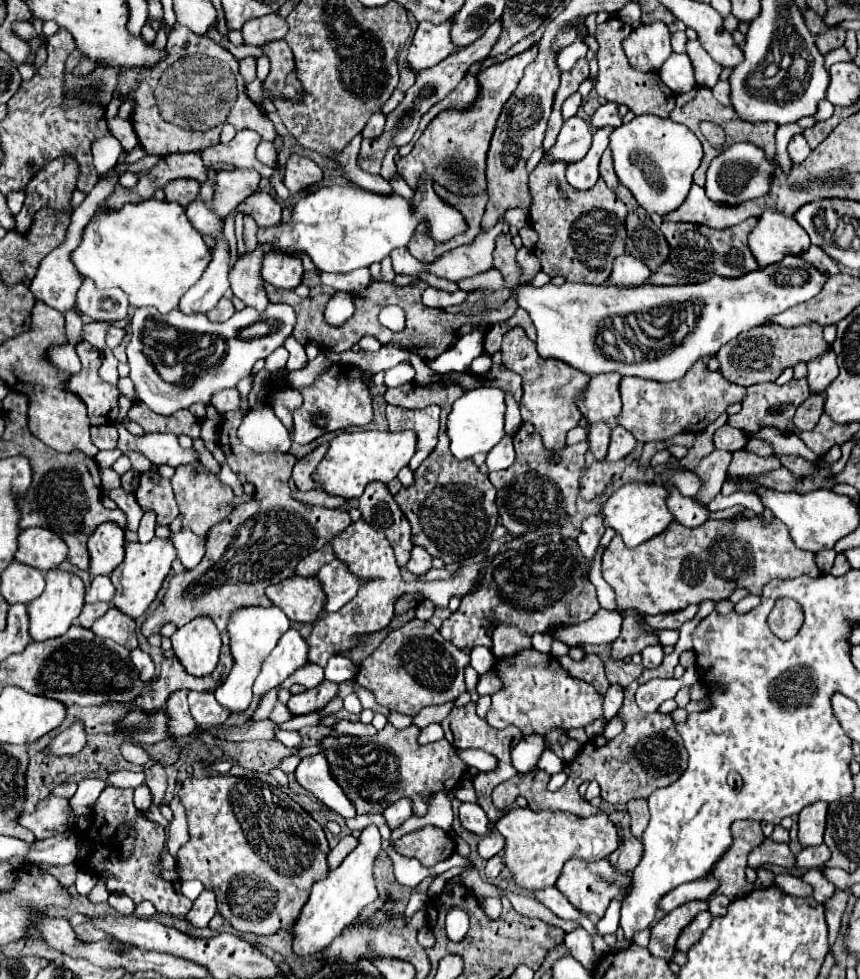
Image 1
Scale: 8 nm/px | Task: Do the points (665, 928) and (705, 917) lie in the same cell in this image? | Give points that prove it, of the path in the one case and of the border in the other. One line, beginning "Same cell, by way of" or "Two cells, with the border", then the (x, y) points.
Two cells, with the border (676, 951), (676, 943), (683, 928), (688, 926), (699, 912), (708, 909)

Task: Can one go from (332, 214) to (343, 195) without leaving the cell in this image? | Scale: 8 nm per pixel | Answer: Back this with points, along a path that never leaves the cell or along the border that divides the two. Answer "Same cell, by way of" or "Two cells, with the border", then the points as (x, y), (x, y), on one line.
Same cell, by way of (336, 205)

